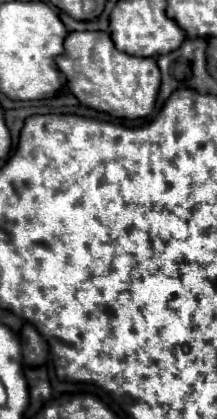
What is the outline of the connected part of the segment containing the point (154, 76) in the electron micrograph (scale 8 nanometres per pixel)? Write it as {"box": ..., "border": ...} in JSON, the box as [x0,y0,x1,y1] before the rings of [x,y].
{"box":[56,32,160,120],"border":[[[70,32],[64,40],[64,56],[58,56],[56,64],[58,64],[60,72],[66,76],[68,90],[88,108],[114,114],[116,118],[128,118],[128,120],[144,118],[154,108],[156,94],[160,88],[160,70],[156,66],[156,60],[154,58],[136,58],[136,56],[116,50],[108,32]]]}

